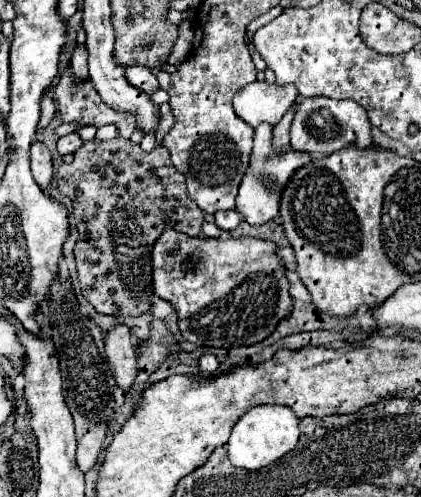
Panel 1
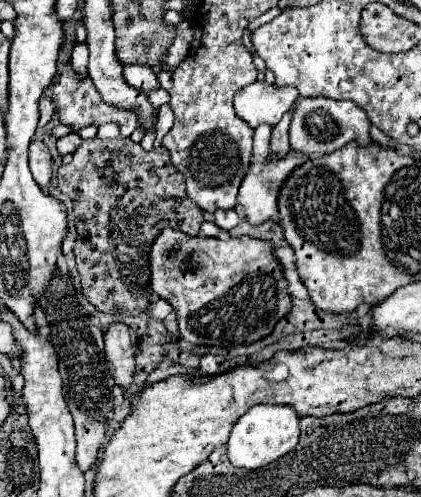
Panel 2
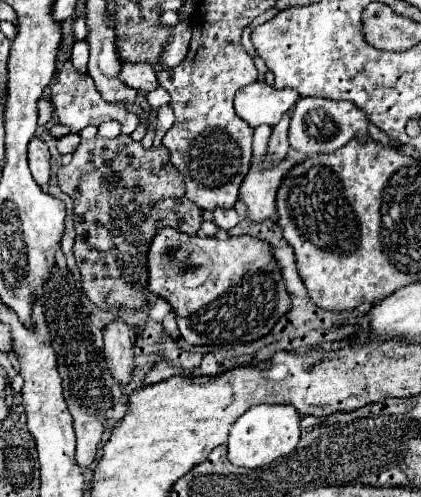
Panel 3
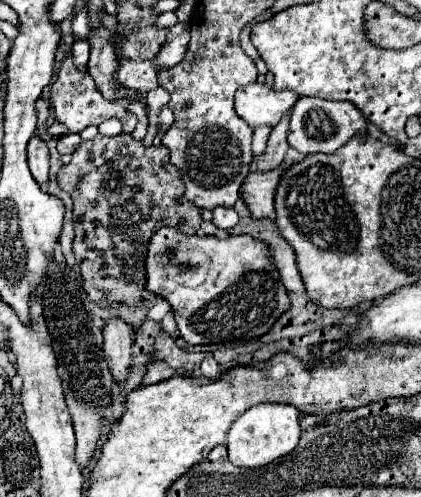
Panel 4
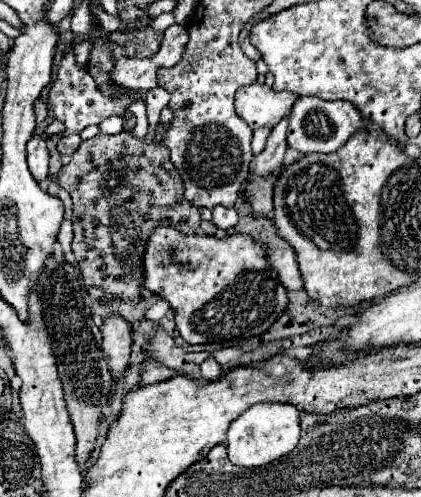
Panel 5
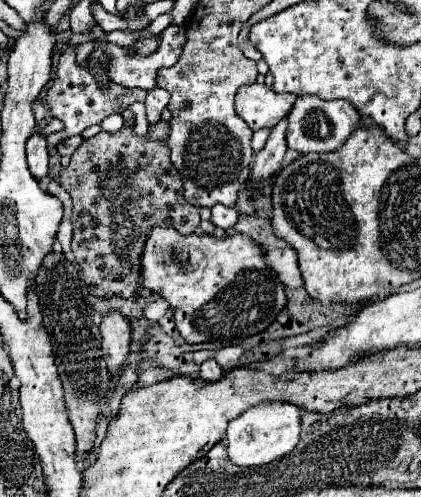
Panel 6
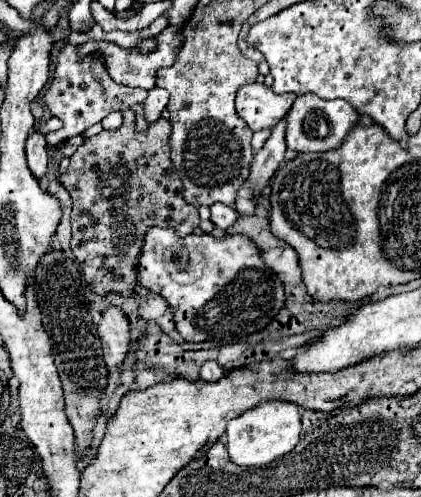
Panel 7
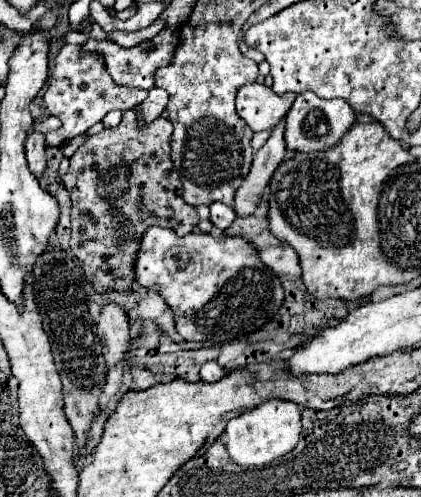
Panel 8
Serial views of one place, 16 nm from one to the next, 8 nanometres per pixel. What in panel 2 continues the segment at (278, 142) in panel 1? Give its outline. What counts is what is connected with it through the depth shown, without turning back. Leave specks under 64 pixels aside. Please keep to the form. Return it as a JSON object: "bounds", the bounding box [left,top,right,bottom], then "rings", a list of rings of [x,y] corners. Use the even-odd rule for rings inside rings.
{"bounds":[270,110,292,158],"rings":[[[292,110],[288,114],[284,114],[282,120],[274,126],[274,132],[270,138],[270,158],[280,158],[280,156],[288,154],[288,150],[290,150],[290,144],[288,144],[290,120],[292,120]]]}

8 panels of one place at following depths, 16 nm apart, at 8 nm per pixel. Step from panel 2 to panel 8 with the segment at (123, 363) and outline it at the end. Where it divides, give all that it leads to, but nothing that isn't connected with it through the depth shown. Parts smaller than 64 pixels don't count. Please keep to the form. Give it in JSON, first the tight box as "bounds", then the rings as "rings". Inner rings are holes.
{"bounds":[98,302,130,366],"rings":[[[108,302],[102,306],[98,320],[98,338],[102,342],[106,364],[112,366],[124,358],[130,334],[128,334],[128,316],[118,304]]]}

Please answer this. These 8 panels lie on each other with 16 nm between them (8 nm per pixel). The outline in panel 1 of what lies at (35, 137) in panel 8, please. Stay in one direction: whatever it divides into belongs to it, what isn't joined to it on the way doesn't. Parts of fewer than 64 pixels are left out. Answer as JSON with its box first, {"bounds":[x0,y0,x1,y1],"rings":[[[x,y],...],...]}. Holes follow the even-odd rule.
{"bounds":[30,142,52,188],"rings":[[[32,142],[30,146],[30,168],[38,186],[48,188],[52,180],[52,158],[42,142]]]}

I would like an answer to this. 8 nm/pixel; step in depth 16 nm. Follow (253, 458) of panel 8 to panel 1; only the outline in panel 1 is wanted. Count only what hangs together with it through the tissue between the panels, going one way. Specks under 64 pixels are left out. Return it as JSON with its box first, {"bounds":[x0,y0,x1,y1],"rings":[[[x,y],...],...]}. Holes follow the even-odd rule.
{"bounds":[226,406,300,470],"rings":[[[254,406],[250,408],[232,428],[230,440],[226,442],[228,448],[228,458],[234,466],[246,468],[246,470],[258,470],[274,460],[282,458],[288,454],[292,448],[296,448],[298,438],[300,438],[300,428],[298,428],[298,416],[294,410],[288,406]]]}

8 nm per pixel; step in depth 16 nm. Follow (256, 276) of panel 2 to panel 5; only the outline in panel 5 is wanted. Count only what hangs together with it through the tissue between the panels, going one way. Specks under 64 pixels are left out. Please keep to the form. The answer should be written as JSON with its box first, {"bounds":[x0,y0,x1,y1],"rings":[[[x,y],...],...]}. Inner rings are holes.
{"bounds":[142,228,288,346],"rings":[[[154,228],[142,258],[144,288],[160,294],[170,302],[176,316],[176,328],[188,344],[222,342],[222,346],[234,346],[250,336],[266,332],[282,310],[288,306],[286,288],[278,280],[276,270],[266,262],[266,250],[246,234],[232,234],[226,238],[216,236],[184,236],[174,228]]]}

